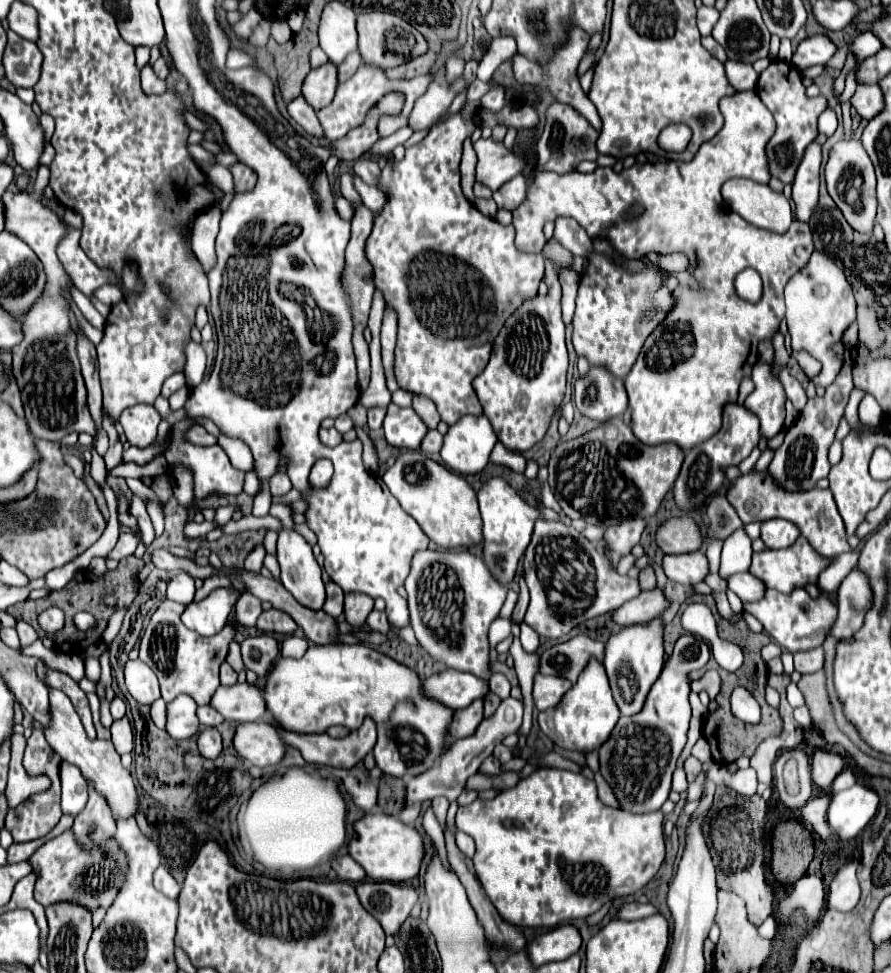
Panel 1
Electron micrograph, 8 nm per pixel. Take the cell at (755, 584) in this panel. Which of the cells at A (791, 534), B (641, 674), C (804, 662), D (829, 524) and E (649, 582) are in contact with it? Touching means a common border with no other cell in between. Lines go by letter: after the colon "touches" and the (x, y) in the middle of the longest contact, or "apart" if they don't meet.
A: apart
B: apart
C: apart
D: apart
E: apart

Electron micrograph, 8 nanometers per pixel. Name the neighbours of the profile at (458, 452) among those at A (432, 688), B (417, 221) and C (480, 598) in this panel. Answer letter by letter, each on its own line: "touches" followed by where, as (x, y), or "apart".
A: apart
B: touches (465, 414)
C: apart

